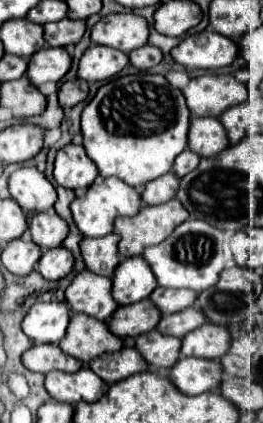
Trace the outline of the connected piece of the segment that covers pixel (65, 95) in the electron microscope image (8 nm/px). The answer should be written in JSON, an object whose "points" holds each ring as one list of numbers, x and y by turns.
{"points":[[83,79,65,81,65,83,59,87,59,105,61,105,63,109,75,107,77,103,81,103,81,101,87,97,87,91,89,91,89,85,87,85,87,81,83,81]]}

